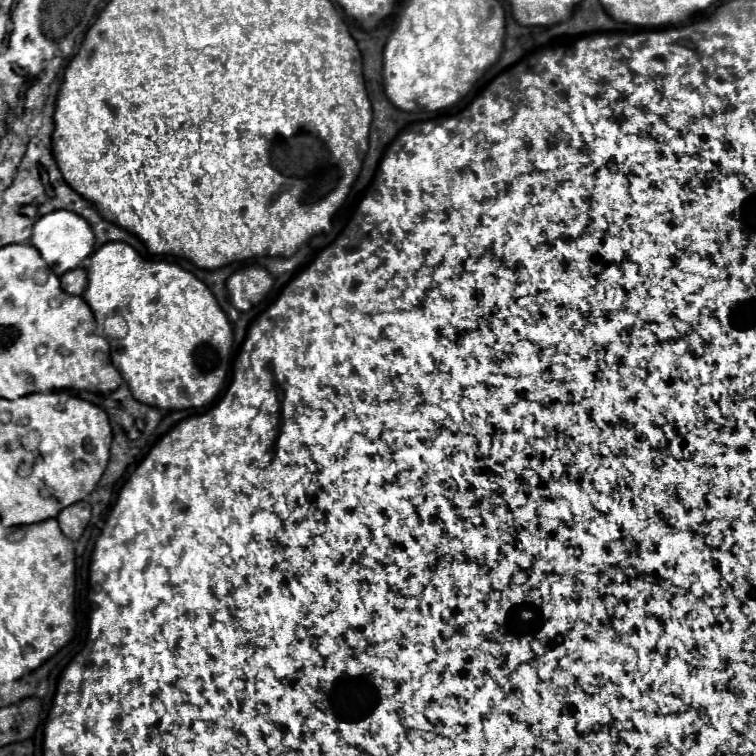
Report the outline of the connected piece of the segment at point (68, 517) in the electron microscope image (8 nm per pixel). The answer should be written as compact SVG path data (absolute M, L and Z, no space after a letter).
M77 502L73 506L67 506L59 516L57 516L57 522L63 530L63 534L69 538L69 540L79 540L79 536L83 534L87 522L89 522L89 516L91 516L91 506L87 502Z

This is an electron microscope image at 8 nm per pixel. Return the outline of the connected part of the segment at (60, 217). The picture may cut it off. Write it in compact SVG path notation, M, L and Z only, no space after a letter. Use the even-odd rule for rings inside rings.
M55 210L49 212L45 216L41 216L35 226L33 226L33 236L31 236L31 244L41 252L43 260L47 262L47 266L61 276L61 286L65 292L69 294L77 294L81 296L85 292L87 286L87 268L83 266L87 262L87 258L93 254L93 246L95 246L95 236L93 230L89 226L89 222L69 210ZM73 266L79 266L73 270Z

